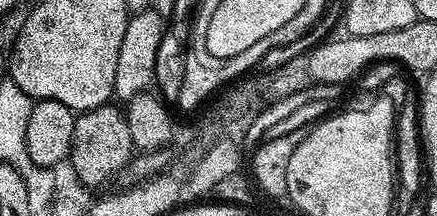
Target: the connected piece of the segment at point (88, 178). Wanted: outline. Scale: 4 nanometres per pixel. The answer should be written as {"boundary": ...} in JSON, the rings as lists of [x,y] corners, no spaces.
{"boundary":[[[106,105],[90,111],[82,111],[75,118],[73,144],[69,150],[68,166],[73,166],[75,179],[89,189],[96,189],[112,175],[130,166],[135,155],[131,141],[131,129],[127,129],[124,110],[119,106]]]}

